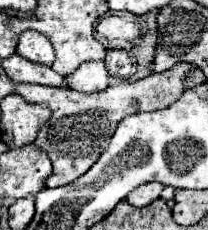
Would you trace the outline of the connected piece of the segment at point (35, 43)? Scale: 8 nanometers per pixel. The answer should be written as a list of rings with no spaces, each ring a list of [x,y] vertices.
[[[27,30],[21,34],[17,54],[21,54],[23,58],[27,58],[31,62],[43,64],[43,66],[51,66],[53,58],[55,58],[51,42],[43,34],[37,34],[35,30]]]

